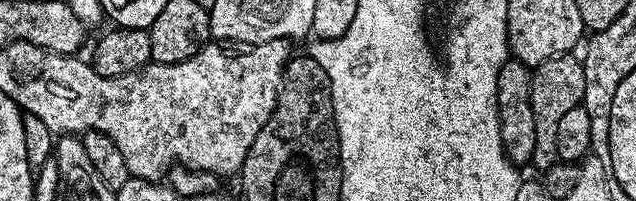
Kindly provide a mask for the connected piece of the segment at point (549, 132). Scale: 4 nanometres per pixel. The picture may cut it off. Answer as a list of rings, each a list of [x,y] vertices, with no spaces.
[[[575,54],[554,56],[545,62],[534,65],[531,73],[531,105],[533,122],[537,126],[537,142],[533,146],[531,164],[545,170],[560,163],[557,154],[557,122],[568,110],[580,107],[585,94],[585,70],[582,59]]]

